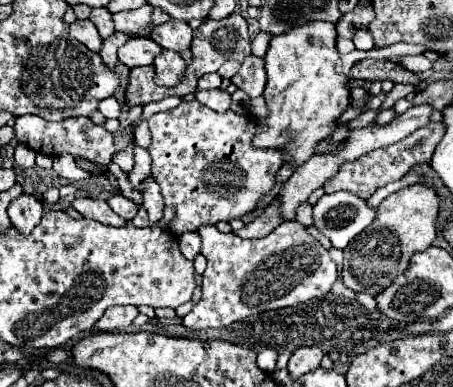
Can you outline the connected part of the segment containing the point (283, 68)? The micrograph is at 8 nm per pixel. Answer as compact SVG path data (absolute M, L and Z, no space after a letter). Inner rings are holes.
M312 22L302 28L292 28L284 36L270 40L266 62L266 90L264 100L268 114L258 118L258 128L268 128L258 132L252 140L254 148L276 148L282 152L284 164L294 168L302 166L310 156L314 156L316 146L330 138L338 126L340 114L350 104L350 78L348 72L354 62L363 59L389 59L395 56L423 54L427 48L421 44L396 43L385 48L369 51L353 50L341 55L336 50L336 28L330 22Z

